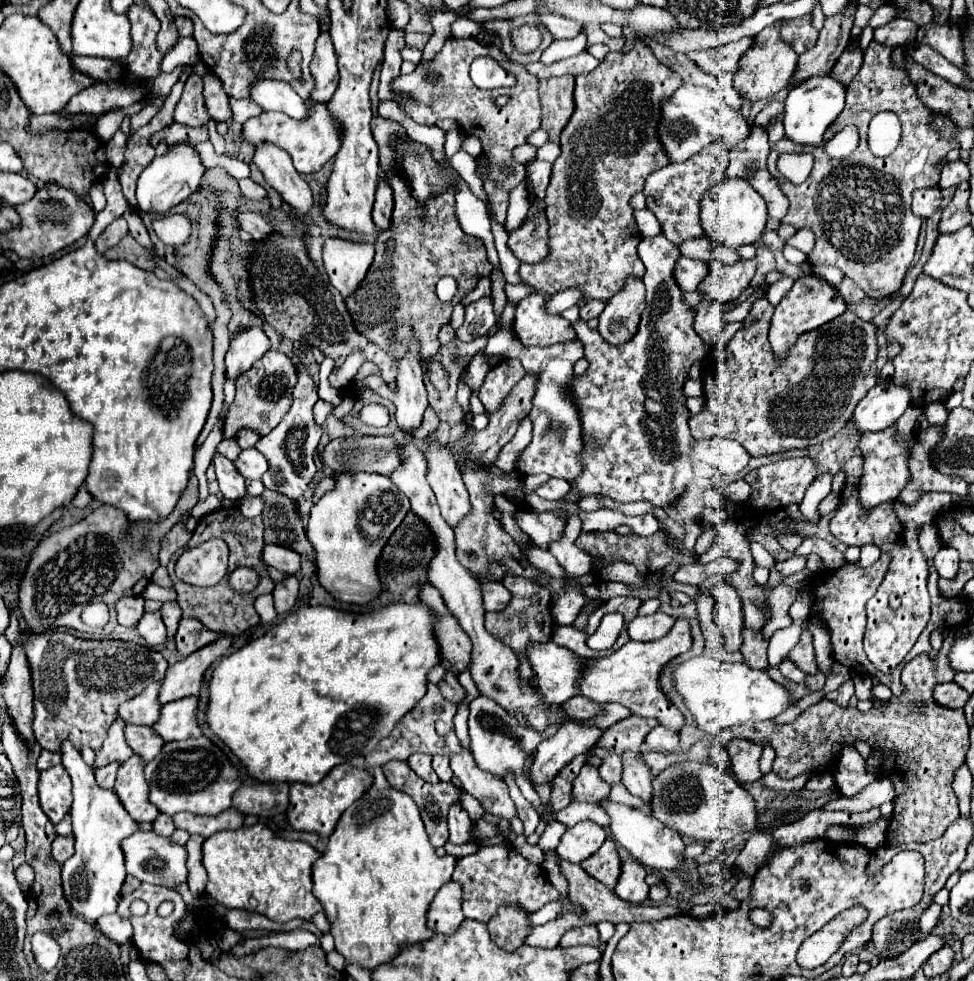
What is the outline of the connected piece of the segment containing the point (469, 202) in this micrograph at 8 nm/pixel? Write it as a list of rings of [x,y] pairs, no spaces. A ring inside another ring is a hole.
[[[459,179],[457,185],[461,187],[461,191],[455,195],[459,225],[461,225],[461,229],[465,233],[469,233],[473,237],[479,237],[485,243],[489,261],[491,261],[493,267],[497,267],[499,259],[497,259],[497,251],[495,251],[495,245],[493,245],[491,221],[489,221],[489,215],[485,211],[485,205],[469,191],[469,187],[467,187],[467,183],[463,179]]]

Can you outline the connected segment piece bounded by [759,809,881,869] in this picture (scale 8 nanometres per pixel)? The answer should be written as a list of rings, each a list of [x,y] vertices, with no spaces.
[[[821,809],[809,811],[799,821],[785,823],[773,833],[773,845],[771,845],[765,861],[759,865],[759,869],[763,869],[773,859],[773,855],[779,853],[781,849],[797,847],[806,841],[820,839],[820,834],[826,832],[831,825],[863,829],[871,823],[877,823],[879,817],[881,817],[879,809],[871,809],[865,813],[843,813],[843,811],[821,811]]]

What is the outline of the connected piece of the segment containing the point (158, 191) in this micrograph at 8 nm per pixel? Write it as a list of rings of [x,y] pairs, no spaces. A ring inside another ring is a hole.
[[[177,143],[177,145],[169,145],[165,155],[155,157],[145,171],[141,173],[139,181],[137,181],[137,201],[139,201],[139,209],[141,211],[151,211],[151,213],[167,213],[171,207],[175,207],[177,203],[185,201],[201,183],[201,177],[205,173],[205,167],[199,159],[199,153],[195,149],[193,143]]]

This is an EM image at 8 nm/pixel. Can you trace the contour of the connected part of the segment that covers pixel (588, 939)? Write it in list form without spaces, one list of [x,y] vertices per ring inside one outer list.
[[[587,925],[587,927],[581,927],[581,929],[571,929],[567,931],[561,941],[559,941],[561,947],[573,947],[573,945],[599,945],[599,935],[597,935],[597,929],[593,925]]]

